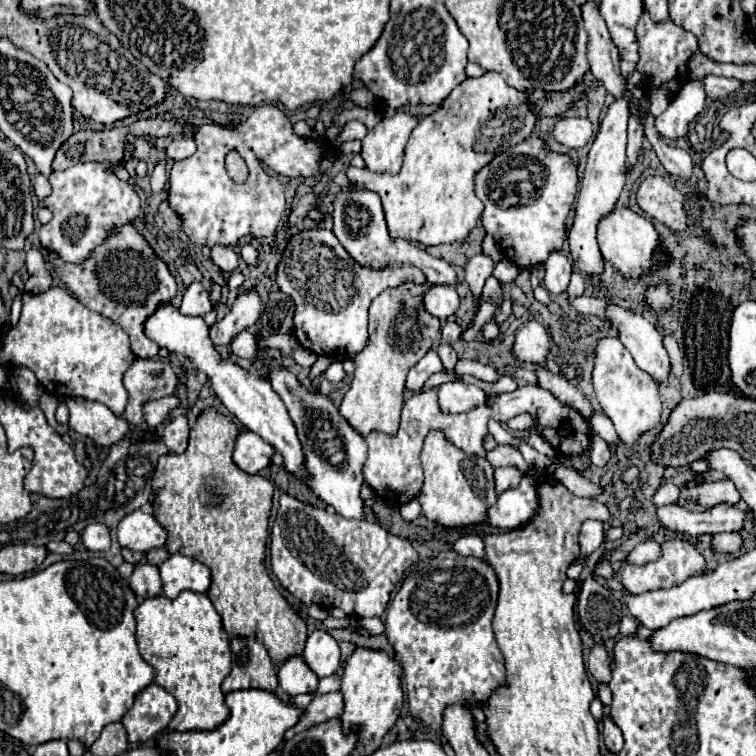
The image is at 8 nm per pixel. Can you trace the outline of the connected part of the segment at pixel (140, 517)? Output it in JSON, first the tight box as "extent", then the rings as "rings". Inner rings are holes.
{"extent":[118,509,166,551],"rings":[[[136,509],[136,513],[128,513],[118,523],[118,543],[132,551],[150,551],[166,545],[166,529],[156,521],[154,515]]]}

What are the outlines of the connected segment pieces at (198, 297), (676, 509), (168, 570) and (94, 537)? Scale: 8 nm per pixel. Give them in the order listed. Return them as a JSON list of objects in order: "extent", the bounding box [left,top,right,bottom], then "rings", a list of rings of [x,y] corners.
[{"extent":[180,281,212,317],"rings":[[[194,281],[184,291],[184,299],[182,299],[182,305],[180,305],[180,313],[204,317],[208,311],[212,311],[212,303],[210,303],[208,291],[202,287],[202,283]]]},{"extent":[658,505,746,537],"rings":[[[664,505],[658,509],[658,517],[664,527],[692,537],[702,533],[742,531],[746,515],[732,505],[716,505],[704,513],[692,513],[680,505]]]},{"extent":[160,553,210,599],"rings":[[[174,553],[160,565],[164,595],[174,599],[180,591],[190,589],[196,593],[206,593],[210,587],[210,569],[186,555]]]},{"extent":[82,523,110,551],"rings":[[[92,523],[82,531],[82,543],[90,551],[110,549],[110,531],[102,523]]]}]

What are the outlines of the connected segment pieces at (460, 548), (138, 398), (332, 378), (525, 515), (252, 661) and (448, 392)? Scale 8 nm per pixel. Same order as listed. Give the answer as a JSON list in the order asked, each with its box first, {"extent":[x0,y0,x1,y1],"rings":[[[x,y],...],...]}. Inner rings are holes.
[{"extent":[454,535,484,559],"rings":[[[464,535],[464,537],[456,539],[454,551],[456,551],[458,555],[464,555],[464,557],[472,555],[472,557],[484,559],[484,541],[482,541],[482,537],[478,537],[478,535]]]},{"extent":[120,359,178,425],"rings":[[[136,359],[124,373],[124,387],[130,397],[120,417],[131,425],[138,425],[144,421],[142,405],[150,399],[172,395],[178,387],[178,377],[172,365],[164,359]]]},{"extent":[324,362,346,383],"rings":[[[333,362],[324,372],[324,376],[328,381],[333,383],[342,381],[346,376],[342,362]]]},{"extent":[486,475,536,529],"rings":[[[524,475],[516,489],[498,495],[498,501],[486,513],[486,521],[498,529],[514,529],[526,525],[534,517],[536,507],[536,481]]]},{"extent":[222,637,278,691],"rings":[[[232,637],[232,671],[222,683],[222,691],[238,689],[266,689],[276,691],[278,677],[276,665],[272,663],[264,645],[252,637]]]},{"extent":[436,381,486,413],"rings":[[[448,381],[436,387],[438,393],[438,403],[440,409],[444,413],[462,413],[462,411],[470,411],[476,405],[484,403],[486,393],[470,383],[462,383],[462,381]]]}]

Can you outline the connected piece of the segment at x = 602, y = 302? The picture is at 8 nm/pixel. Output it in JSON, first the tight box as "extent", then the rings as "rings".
{"extent":[572,295,608,321],"rings":[[[582,295],[578,301],[572,301],[572,307],[580,313],[590,313],[590,315],[596,315],[598,319],[602,319],[602,321],[608,321],[606,319],[606,299]]]}

